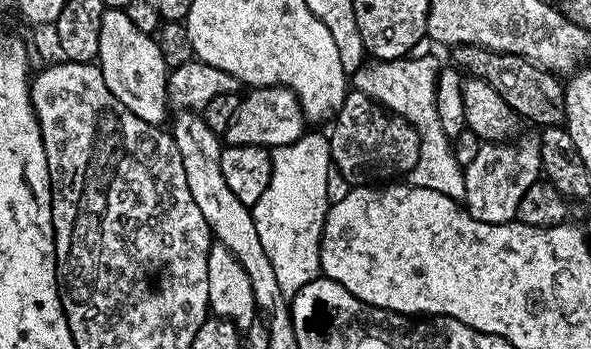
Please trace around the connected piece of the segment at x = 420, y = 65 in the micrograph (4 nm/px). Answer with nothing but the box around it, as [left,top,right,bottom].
[349,54,466,201]

